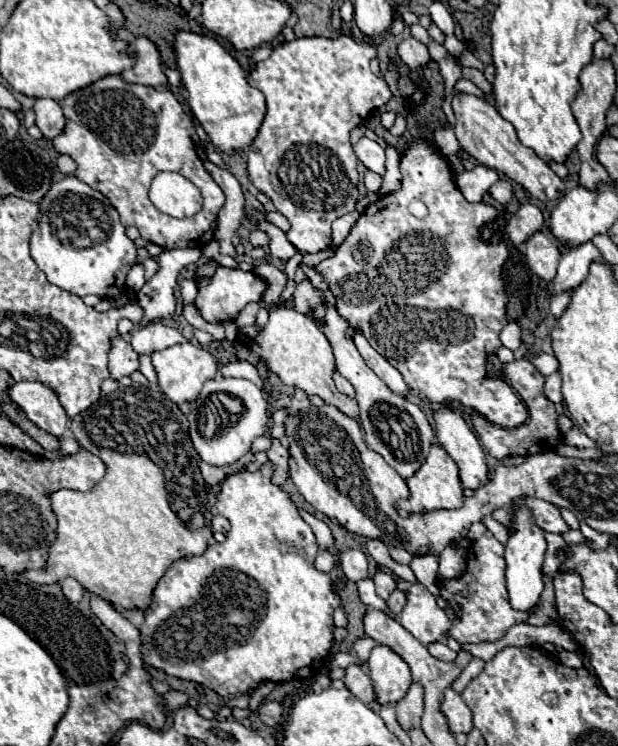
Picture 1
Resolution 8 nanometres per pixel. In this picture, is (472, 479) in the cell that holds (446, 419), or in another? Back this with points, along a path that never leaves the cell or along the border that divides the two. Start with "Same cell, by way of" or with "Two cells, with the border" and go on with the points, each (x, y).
Same cell, by way of (457, 451)

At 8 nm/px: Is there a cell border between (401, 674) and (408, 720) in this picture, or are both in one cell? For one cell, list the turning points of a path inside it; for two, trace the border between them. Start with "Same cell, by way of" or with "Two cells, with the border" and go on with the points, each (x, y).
Two cells, with the border (394, 706), (395, 703), (399, 701), (399, 699), (402, 699), (407, 694), (408, 688), (411, 686), (412, 680)

